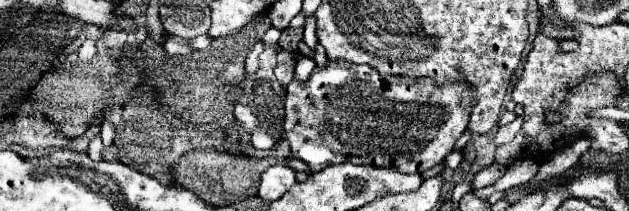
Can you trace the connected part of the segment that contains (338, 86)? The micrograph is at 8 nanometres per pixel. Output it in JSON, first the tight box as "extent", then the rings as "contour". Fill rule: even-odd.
{"extent":[283,59,475,173],"contour":[[[327,59],[327,65],[315,67],[307,81],[293,79],[287,87],[285,99],[285,123],[283,139],[289,141],[295,155],[295,141],[313,141],[333,151],[333,163],[357,163],[395,167],[401,173],[423,173],[443,163],[455,141],[467,129],[469,113],[475,103],[473,87],[469,83],[443,83],[437,85],[429,77],[405,77],[405,75],[381,75],[373,67],[365,65],[359,71],[353,63],[339,63]]]}

